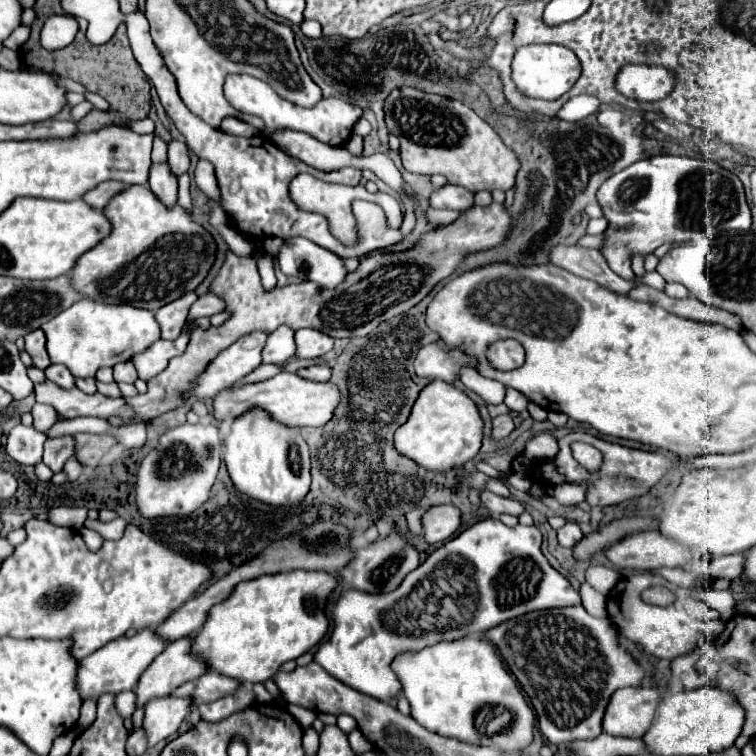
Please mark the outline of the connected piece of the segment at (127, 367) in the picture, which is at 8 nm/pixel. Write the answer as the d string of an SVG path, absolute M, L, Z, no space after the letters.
M130 361L118 363L114 367L114 381L116 383L134 383L136 379L138 379L138 375L136 375L136 369L134 369L134 365Z

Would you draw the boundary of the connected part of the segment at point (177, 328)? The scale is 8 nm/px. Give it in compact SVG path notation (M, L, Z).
M186 293L180 299L164 305L154 313L158 325L160 325L160 339L176 339L188 319L188 309L196 301L196 293Z

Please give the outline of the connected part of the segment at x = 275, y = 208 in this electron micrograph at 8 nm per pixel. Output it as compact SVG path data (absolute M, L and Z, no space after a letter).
M138 9L130 15L126 15L124 23L128 27L128 39L130 39L130 47L134 51L136 61L140 63L142 71L148 75L148 79L156 87L156 93L158 93L160 103L166 109L168 117L174 121L176 129L186 137L188 149L192 153L196 153L200 159L208 159L216 167L216 177L218 177L218 185L222 191L222 203L224 203L232 223L238 225L238 231L242 231L244 235L256 237L256 241L262 241L266 237L282 237L282 239L306 237L312 243L318 243L320 247L326 247L328 251L338 253L338 257L342 257L342 259L364 257L376 249L386 249L386 247L392 247L392 245L402 241L400 231L390 229L386 225L385 213L380 206L357 200L353 203L352 210L356 221L358 221L360 243L356 247L344 247L342 243L338 243L332 237L332 233L328 229L328 219L324 215L298 209L292 203L290 193L288 193L288 185L298 173L309 173L314 175L316 179L322 179L328 183L358 185L362 179L362 171L352 169L352 167L330 171L330 173L318 171L318 169L302 163L300 159L294 159L294 157L282 153L266 137L250 137L250 139L236 137L236 135L228 135L220 129L212 129L208 123L202 123L202 119L198 119L196 115L192 115L188 111L188 107L184 107L184 103L176 91L176 79L174 79L174 75L170 75L166 63L162 63L160 51L154 47L154 41L150 37L150 25L148 25L144 11Z

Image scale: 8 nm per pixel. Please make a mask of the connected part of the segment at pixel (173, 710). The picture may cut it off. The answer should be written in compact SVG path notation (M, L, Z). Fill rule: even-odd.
M168 695L168 697L162 697L162 699L152 699L146 705L144 727L146 727L146 733L148 733L148 745L150 747L178 731L180 723L192 711L190 703L192 703L192 695L188 695L188 697Z

